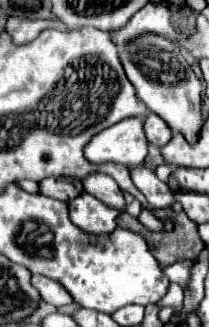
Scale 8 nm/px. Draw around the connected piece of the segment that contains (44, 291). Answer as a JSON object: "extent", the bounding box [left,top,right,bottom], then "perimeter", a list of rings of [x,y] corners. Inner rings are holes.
{"extent":[31,275,73,307],"perimeter":[[[33,275],[31,281],[33,281],[33,287],[41,293],[41,299],[45,303],[51,303],[55,307],[71,305],[73,303],[73,299],[69,297],[69,293],[57,281],[51,281],[51,279],[43,277],[43,275]]]}

